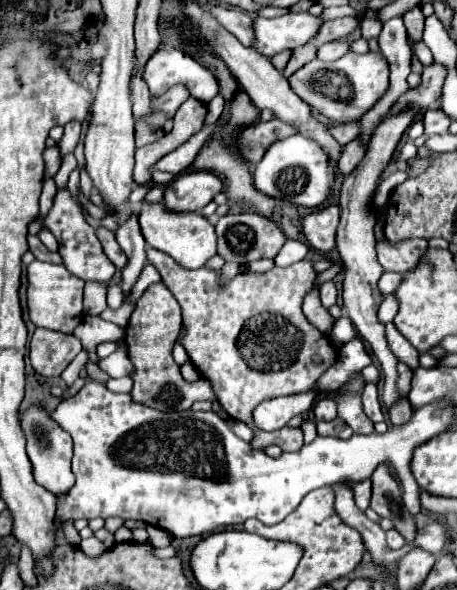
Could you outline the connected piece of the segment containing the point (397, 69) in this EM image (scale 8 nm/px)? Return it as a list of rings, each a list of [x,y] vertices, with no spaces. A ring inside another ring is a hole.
[[[391,18],[383,24],[383,30],[379,34],[379,48],[391,66],[391,86],[387,94],[363,116],[361,140],[365,142],[371,136],[367,134],[367,126],[371,126],[371,122],[379,122],[379,118],[383,118],[383,114],[391,108],[391,102],[395,102],[395,98],[399,98],[403,90],[409,90],[407,76],[411,72],[411,46],[409,46],[407,32],[401,18]]]

